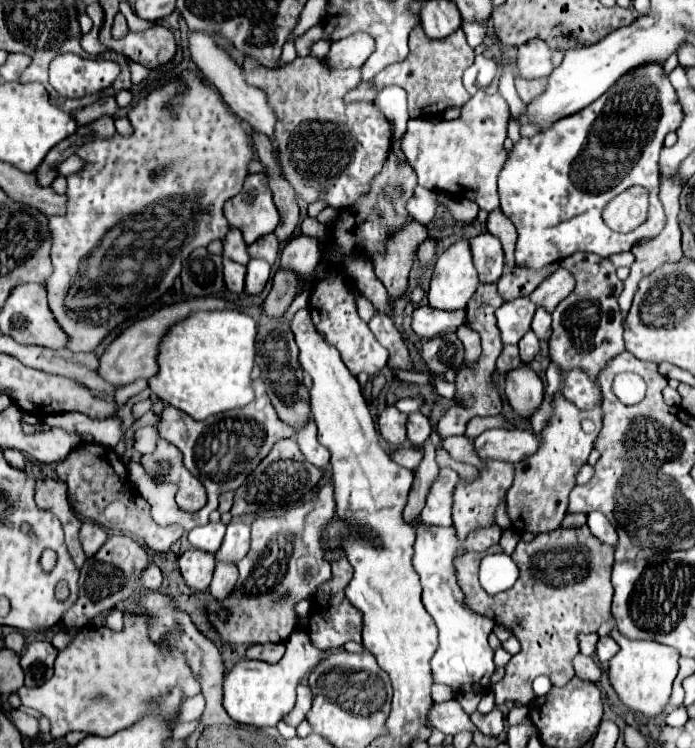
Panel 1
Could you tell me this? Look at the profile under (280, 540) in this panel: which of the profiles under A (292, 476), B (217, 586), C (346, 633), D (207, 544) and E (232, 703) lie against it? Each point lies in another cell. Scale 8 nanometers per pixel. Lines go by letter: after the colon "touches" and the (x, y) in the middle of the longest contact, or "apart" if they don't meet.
A: touches (288, 508)
B: touches (234, 586)
C: touches (325, 581)
D: apart
E: touches (292, 634)

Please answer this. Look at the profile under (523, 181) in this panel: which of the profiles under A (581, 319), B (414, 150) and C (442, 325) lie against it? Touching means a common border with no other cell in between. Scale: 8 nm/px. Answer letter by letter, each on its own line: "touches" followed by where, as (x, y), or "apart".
A: touches (584, 251)
B: touches (497, 181)
C: apart

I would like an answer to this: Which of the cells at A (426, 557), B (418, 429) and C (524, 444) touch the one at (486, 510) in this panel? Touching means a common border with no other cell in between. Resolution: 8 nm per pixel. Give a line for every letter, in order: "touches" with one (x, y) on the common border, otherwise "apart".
A: touches (469, 531)
B: apart
C: touches (500, 460)

